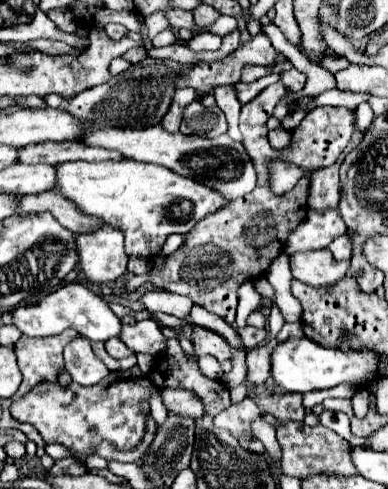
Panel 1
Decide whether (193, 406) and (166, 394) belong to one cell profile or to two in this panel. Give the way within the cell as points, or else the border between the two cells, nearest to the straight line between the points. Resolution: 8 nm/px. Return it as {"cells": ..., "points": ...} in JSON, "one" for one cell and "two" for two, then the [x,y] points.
{"cells":"one","points":[[180,398]]}

